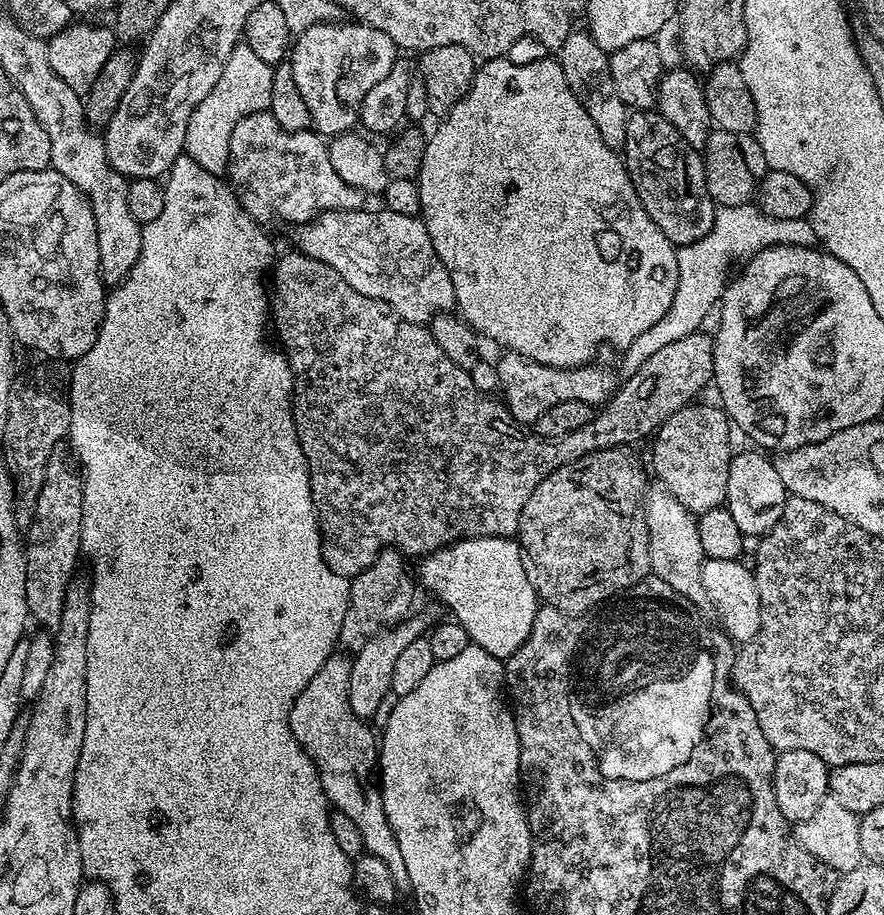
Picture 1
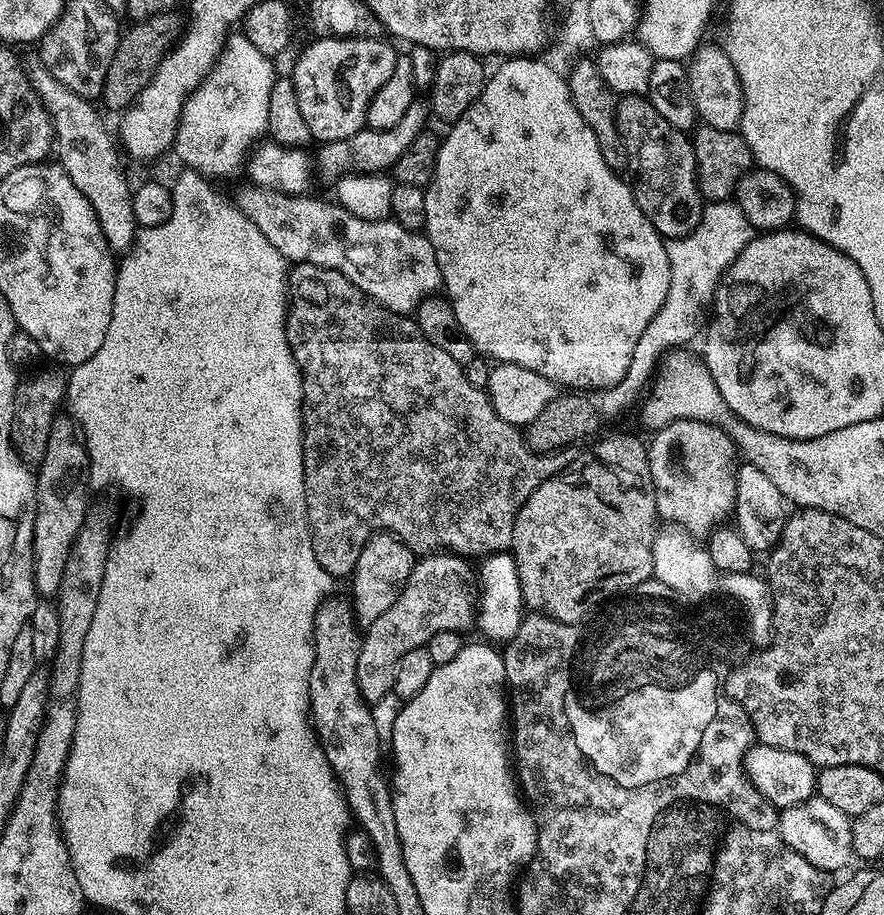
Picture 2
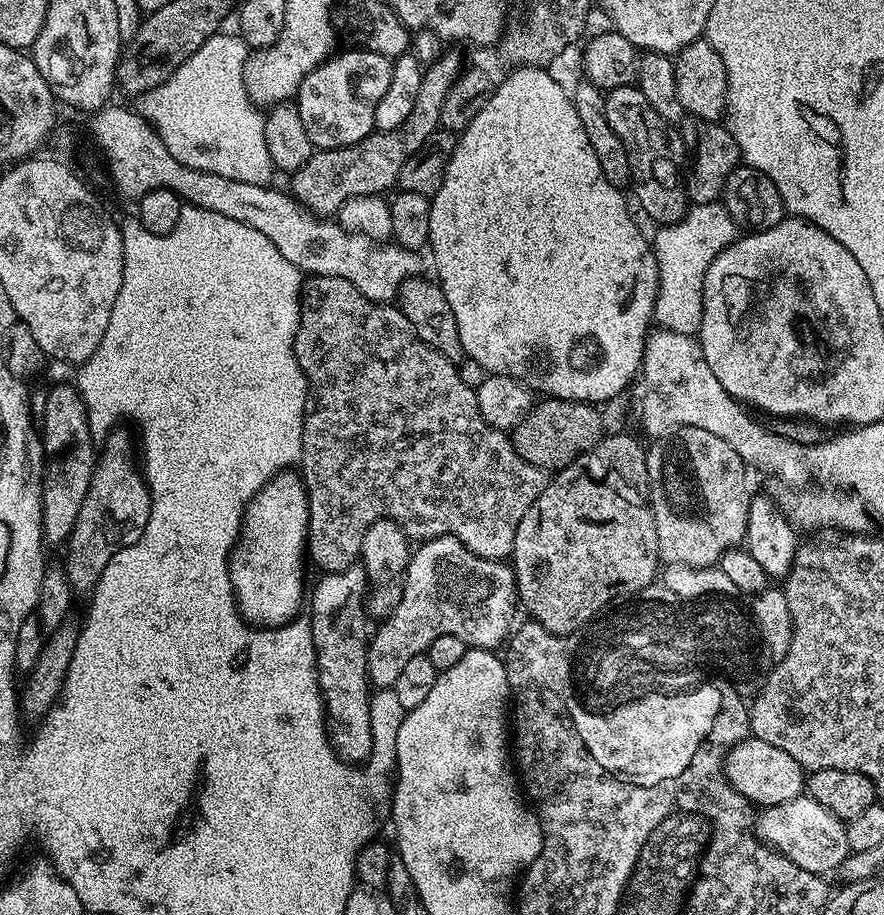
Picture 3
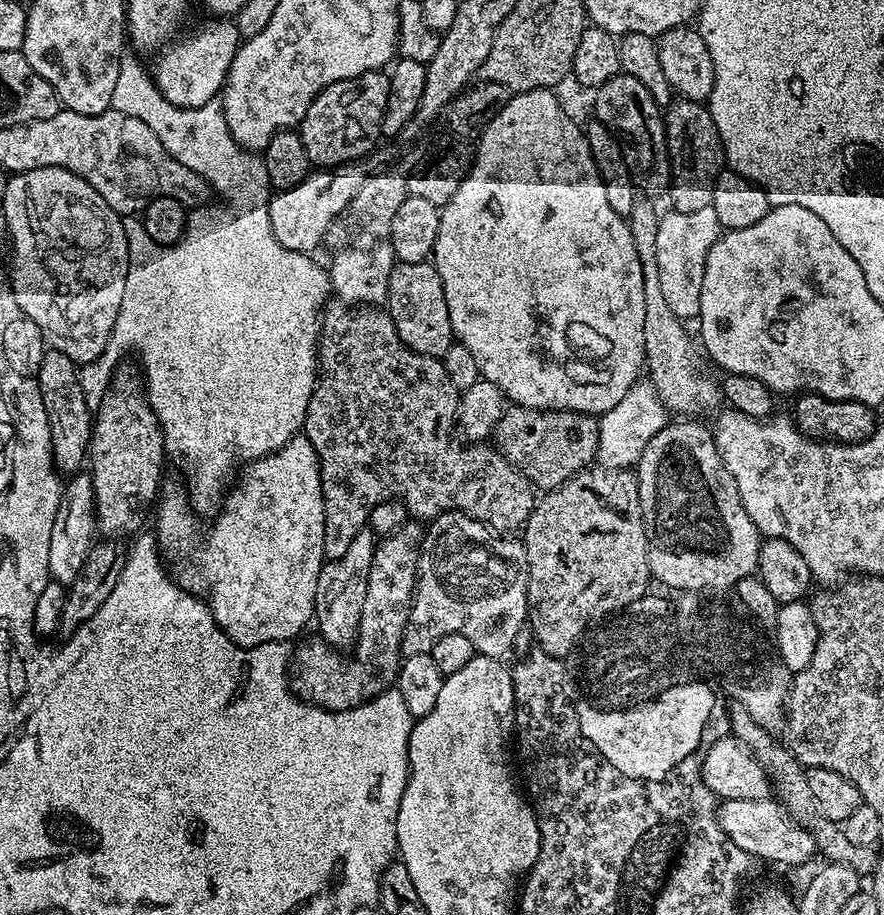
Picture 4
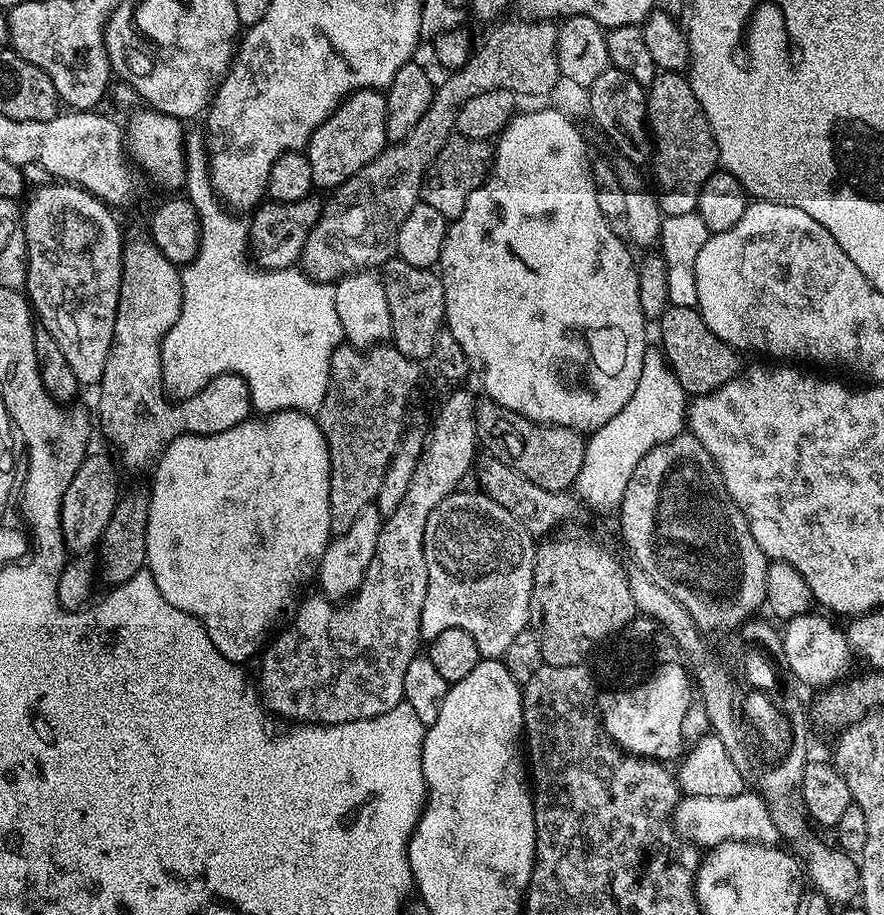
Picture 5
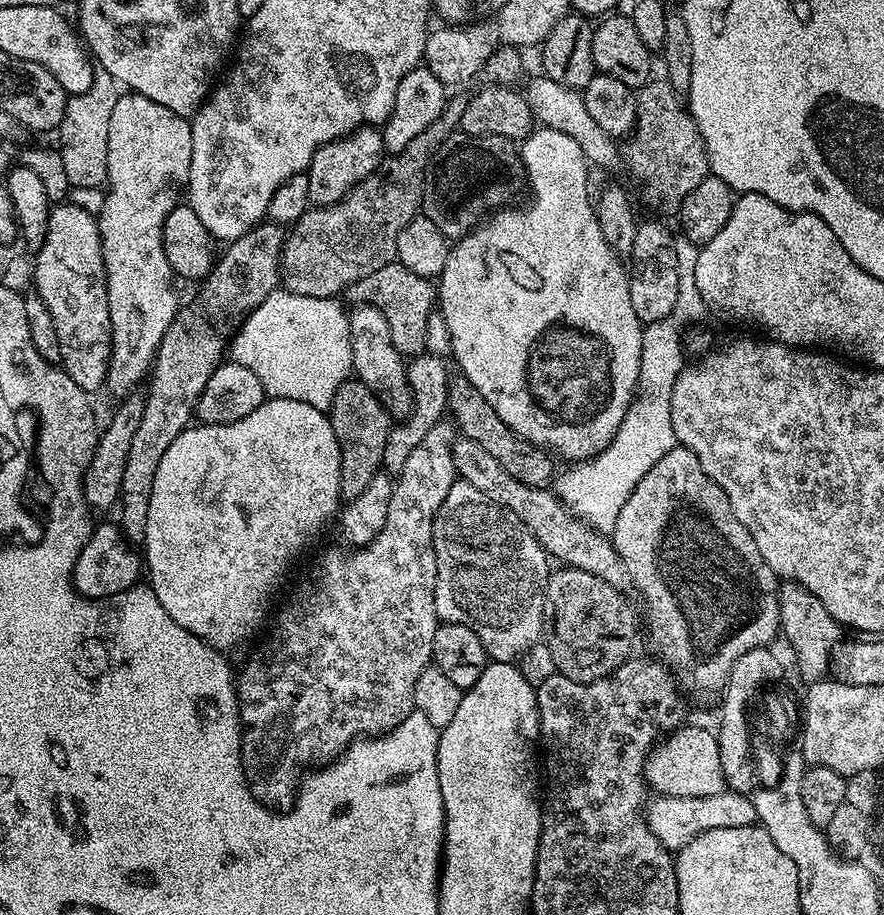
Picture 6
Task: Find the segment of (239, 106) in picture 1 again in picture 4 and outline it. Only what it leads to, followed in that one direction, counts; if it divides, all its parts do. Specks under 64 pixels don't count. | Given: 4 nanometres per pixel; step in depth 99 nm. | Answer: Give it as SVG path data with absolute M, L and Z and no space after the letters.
M126 48L120 55L111 109L132 118L141 118L171 157L202 174L215 193L226 194L225 207L268 207L274 189L263 157L236 143L226 126L223 105L213 100L202 107L182 108L168 102L147 69L145 72L142 68L137 56L137 51L132 48Z

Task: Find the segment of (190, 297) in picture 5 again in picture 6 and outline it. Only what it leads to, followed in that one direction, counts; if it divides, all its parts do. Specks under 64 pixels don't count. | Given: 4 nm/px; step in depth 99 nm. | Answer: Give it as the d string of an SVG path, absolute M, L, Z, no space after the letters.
M287 290L270 293L257 308L243 317L239 325L240 333L231 337L231 359L254 370L269 397L306 402L320 412L327 413L334 402L334 394L353 375L348 312L340 306L340 302L336 298L310 298Z

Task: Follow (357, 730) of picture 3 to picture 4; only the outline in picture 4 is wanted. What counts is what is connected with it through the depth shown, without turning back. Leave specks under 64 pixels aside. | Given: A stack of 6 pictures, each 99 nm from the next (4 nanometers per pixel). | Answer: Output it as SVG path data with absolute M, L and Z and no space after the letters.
M371 531L360 532L354 542L350 542L346 554L337 560L327 561L318 574L314 624L320 627L319 639L325 640L331 648L348 650L356 643L356 631L362 618L362 602L366 602L370 562L374 562L377 543L377 537Z

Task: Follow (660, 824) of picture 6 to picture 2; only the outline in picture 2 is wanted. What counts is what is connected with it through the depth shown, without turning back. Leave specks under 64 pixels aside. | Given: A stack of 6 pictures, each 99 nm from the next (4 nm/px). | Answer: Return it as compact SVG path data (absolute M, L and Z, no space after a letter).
M813 795L812 799L798 806L783 809L779 817L780 833L786 846L802 854L806 862L829 874L840 872L848 863L853 863L852 822L846 813L838 810L838 806L830 806L830 802L826 802L821 796Z

